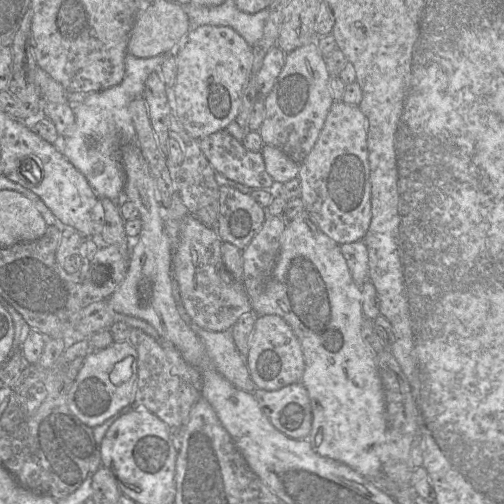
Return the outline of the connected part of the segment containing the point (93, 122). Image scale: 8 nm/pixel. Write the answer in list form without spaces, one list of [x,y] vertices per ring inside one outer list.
[[[127,54],[122,81],[108,89],[92,93],[70,93],[69,104],[75,115],[71,135],[58,137],[54,144],[64,157],[80,171],[98,198],[121,202],[125,187],[125,173],[120,159],[123,143],[134,143],[135,129],[128,110],[129,103],[142,98],[145,82],[152,72],[157,72],[167,55],[137,58]]]

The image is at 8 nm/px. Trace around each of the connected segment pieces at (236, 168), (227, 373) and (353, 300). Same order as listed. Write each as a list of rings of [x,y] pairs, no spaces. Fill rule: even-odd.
[[[225,130],[198,141],[216,173],[253,189],[269,189],[275,181],[267,173],[261,152],[251,152]]]
[[[191,325],[202,339],[216,371],[240,390],[254,392],[257,387],[251,379],[246,358],[237,349],[230,331],[214,332]]]
[[[302,211],[294,219],[288,221],[288,224],[281,236],[280,253],[272,272],[272,276],[266,284],[263,292],[257,298],[251,299],[251,305],[252,312],[256,316],[274,314],[282,317],[291,326],[301,343],[305,359],[305,370],[301,383],[308,390],[313,412],[312,429],[307,437],[307,440],[311,444],[313,450],[323,457],[328,457],[347,465],[374,484],[374,480],[378,479],[382,475],[383,468],[381,455],[384,453],[384,443],[387,431],[385,398],[378,370],[377,352],[366,342],[362,334],[362,327],[366,317],[362,309],[361,288],[352,279],[340,246],[340,244],[336,243],[318,228],[316,223],[311,219],[306,211]]]

